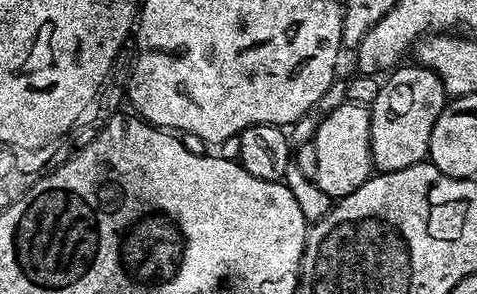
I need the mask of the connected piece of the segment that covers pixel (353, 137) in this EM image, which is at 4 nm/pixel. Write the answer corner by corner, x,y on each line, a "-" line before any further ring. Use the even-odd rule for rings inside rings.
347,100
335,110
325,111
312,141
316,148
316,173
313,179
330,199
346,198
371,177
370,112
365,105

